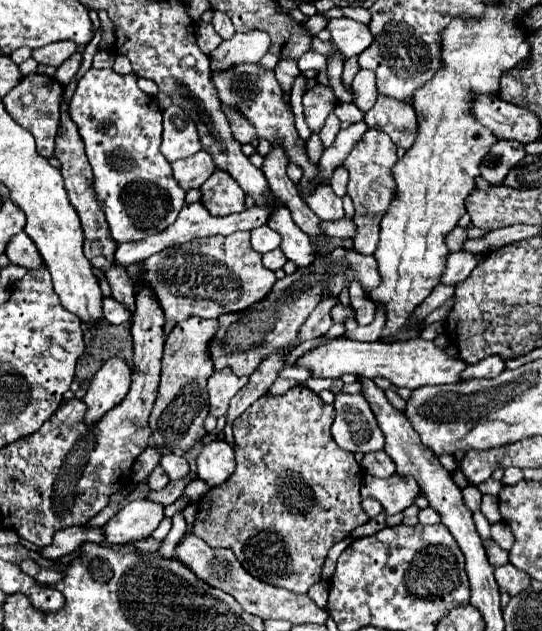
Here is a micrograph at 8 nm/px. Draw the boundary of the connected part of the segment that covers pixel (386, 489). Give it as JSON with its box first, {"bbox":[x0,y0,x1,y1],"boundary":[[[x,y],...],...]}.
{"bbox":[361,474,417,516],"boundary":[[[365,474],[361,480],[361,496],[379,500],[385,508],[385,514],[393,516],[413,504],[417,490],[413,490],[413,482],[405,482],[397,474],[387,480],[373,478],[373,476]]]}

